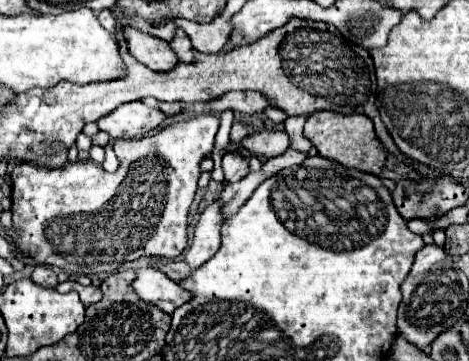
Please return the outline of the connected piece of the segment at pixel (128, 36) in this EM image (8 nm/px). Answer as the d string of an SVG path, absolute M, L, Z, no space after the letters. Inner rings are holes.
M127 25L119 27L119 31L125 37L129 53L137 61L147 65L149 69L153 69L153 71L169 71L179 61L175 57L175 53L171 51L167 41L163 41L163 39L159 39L155 35L143 33L143 31L135 29L135 27L127 27Z

